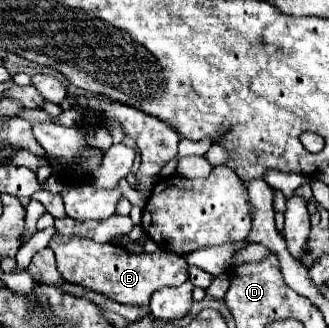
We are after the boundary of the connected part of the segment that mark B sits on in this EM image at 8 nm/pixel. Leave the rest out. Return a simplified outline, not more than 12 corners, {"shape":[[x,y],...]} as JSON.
{"shape":[[87,238],[49,240],[67,282],[149,304],[189,266],[167,250],[129,254]]}

